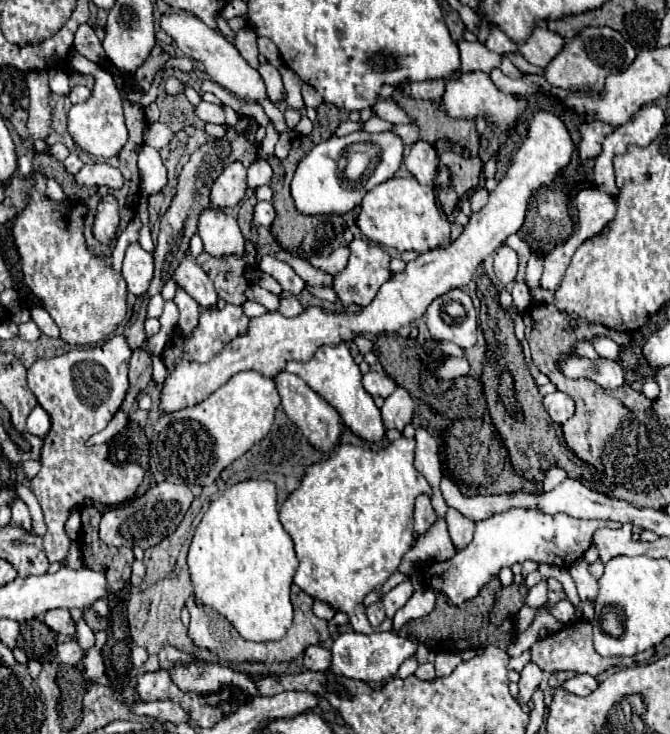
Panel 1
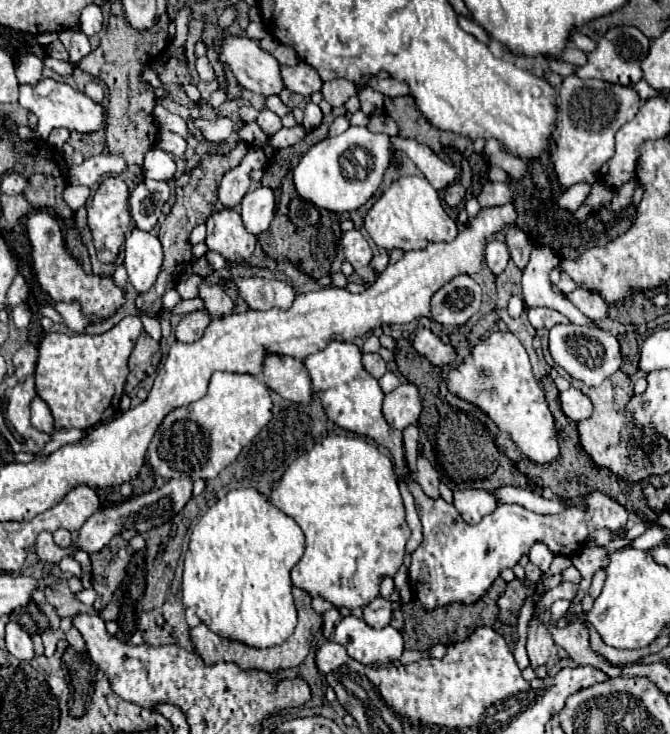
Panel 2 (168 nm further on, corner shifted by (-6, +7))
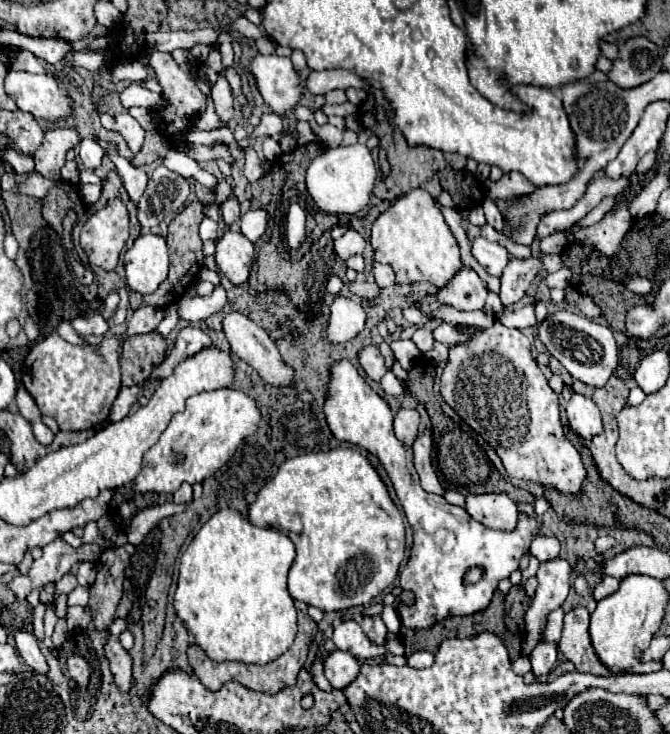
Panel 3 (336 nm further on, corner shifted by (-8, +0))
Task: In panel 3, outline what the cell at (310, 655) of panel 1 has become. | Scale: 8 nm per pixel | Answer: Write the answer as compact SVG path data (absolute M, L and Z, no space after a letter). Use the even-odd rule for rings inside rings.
M332 651L324 661L324 675L334 689L344 689L350 685L360 671L360 663L346 651Z

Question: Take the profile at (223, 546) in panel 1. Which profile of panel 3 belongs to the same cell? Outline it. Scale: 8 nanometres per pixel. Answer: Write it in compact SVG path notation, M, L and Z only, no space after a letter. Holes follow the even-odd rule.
M220 509L202 525L180 559L174 609L210 659L264 665L278 659L292 645L296 637L296 609L288 593L286 577L294 557L296 547L284 531L256 527L248 521L246 513L236 509Z

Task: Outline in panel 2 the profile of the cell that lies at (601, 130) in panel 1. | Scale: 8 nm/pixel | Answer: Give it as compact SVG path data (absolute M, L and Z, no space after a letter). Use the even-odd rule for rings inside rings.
M576 74L566 76L558 86L558 140L554 172L562 188L586 182L594 184L606 160L614 156L614 136L630 122L642 100L632 86L610 84L606 80L582 80Z

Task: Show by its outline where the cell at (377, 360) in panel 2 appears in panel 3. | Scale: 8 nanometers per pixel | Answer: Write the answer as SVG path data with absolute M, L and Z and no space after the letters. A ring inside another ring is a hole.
M366 345L362 351L360 351L360 365L364 367L366 375L372 379L372 381L380 381L384 375L386 375L386 363L384 363L384 357L382 353L378 351L376 345Z

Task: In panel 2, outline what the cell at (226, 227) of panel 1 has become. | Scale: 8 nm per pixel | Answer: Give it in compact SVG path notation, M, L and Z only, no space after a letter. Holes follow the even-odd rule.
M224 208L220 212L214 212L208 218L206 226L208 250L218 252L228 262L246 262L252 256L256 248L256 236L246 232L242 218L236 210Z

